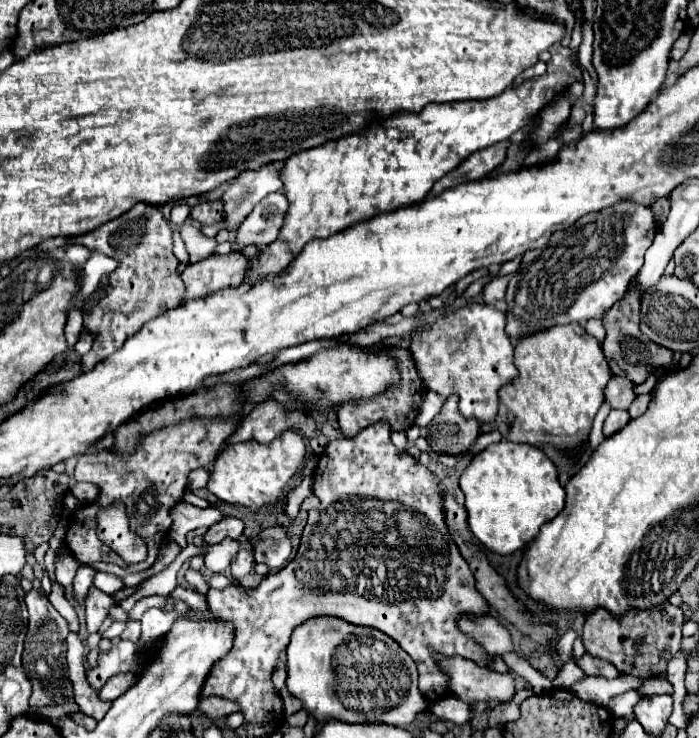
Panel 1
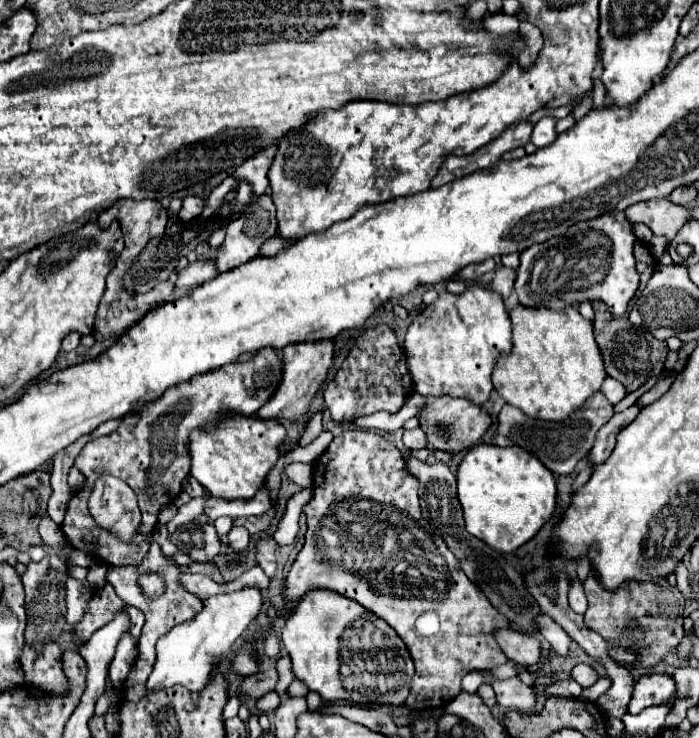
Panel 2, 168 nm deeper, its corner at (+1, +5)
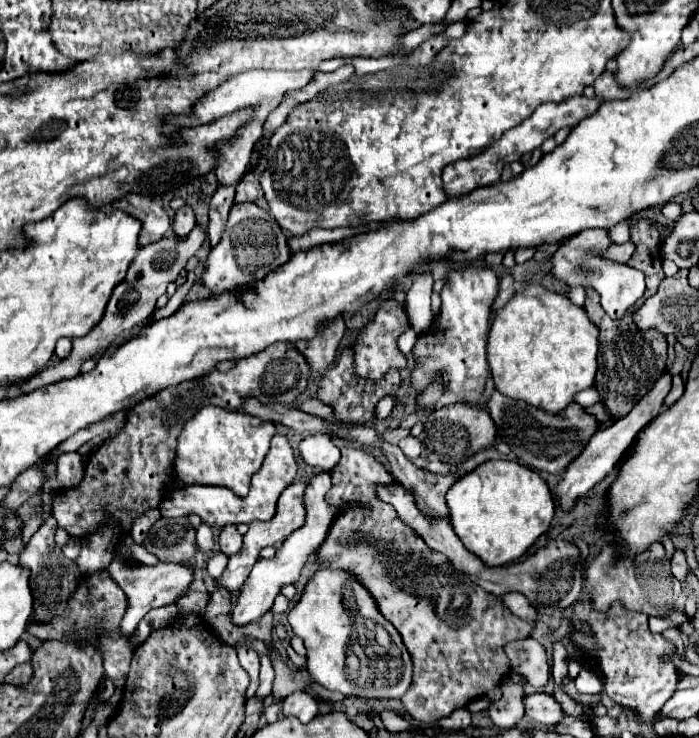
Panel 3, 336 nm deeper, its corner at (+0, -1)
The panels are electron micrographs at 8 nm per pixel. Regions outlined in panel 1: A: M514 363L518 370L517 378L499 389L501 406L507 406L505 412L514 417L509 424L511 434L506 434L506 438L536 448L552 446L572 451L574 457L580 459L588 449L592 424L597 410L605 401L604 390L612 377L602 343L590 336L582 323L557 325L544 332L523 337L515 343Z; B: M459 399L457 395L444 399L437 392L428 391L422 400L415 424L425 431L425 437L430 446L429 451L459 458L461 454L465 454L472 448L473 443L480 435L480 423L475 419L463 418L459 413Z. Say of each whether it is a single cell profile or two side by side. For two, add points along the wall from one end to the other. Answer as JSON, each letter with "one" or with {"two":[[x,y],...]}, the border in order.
{"A":"one","B":{"two":[[444,399],[440,409],[426,426],[425,430]]}}

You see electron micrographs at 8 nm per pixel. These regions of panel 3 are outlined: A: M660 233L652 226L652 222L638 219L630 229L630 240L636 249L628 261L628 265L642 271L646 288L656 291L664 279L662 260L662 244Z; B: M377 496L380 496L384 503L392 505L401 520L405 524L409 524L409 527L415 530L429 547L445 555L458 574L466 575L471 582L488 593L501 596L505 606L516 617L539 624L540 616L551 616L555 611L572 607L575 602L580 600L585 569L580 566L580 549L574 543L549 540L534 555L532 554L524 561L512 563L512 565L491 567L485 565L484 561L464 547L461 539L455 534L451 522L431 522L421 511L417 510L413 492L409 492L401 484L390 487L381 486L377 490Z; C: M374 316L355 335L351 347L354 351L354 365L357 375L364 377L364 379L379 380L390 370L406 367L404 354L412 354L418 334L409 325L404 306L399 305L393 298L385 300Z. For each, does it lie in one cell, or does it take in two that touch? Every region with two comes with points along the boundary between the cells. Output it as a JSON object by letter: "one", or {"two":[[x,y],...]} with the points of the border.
{"A":"one","B":{"two":[[501,596],[507,591],[518,591],[540,615]]},"C":{"two":[[409,325],[397,339],[398,348],[403,354]]}}

